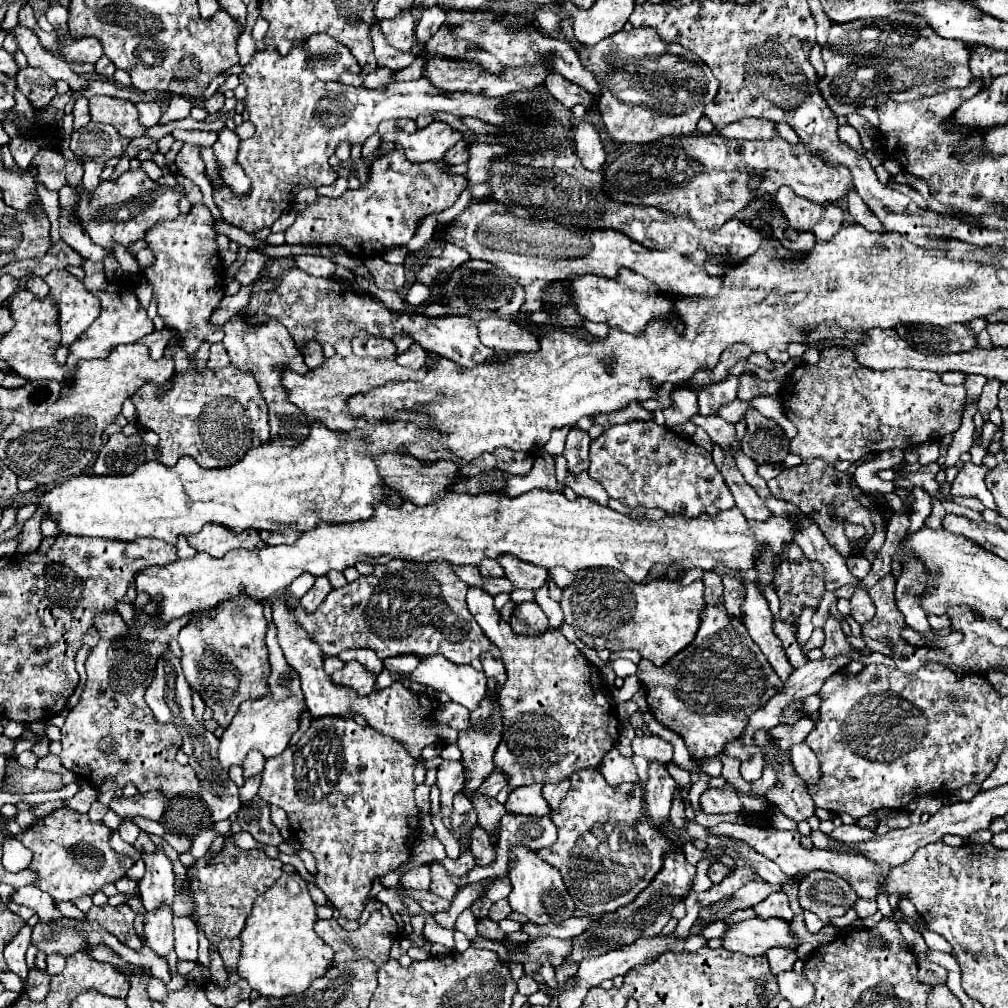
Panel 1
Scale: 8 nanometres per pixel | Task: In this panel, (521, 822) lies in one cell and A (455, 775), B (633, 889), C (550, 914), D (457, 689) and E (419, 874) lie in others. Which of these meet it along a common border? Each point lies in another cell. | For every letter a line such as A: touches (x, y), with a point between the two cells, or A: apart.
A: apart
B: touches (556, 832)
C: touches (509, 851)
D: apart
E: apart

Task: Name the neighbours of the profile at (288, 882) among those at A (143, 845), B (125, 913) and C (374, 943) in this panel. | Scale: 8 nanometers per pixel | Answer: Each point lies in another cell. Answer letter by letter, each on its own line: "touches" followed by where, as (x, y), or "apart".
A: apart
B: apart
C: touches (324, 941)

